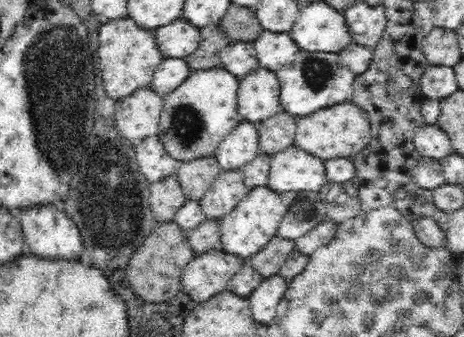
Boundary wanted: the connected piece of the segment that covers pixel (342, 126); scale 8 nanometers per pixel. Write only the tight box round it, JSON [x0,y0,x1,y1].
[294,100,371,161]

